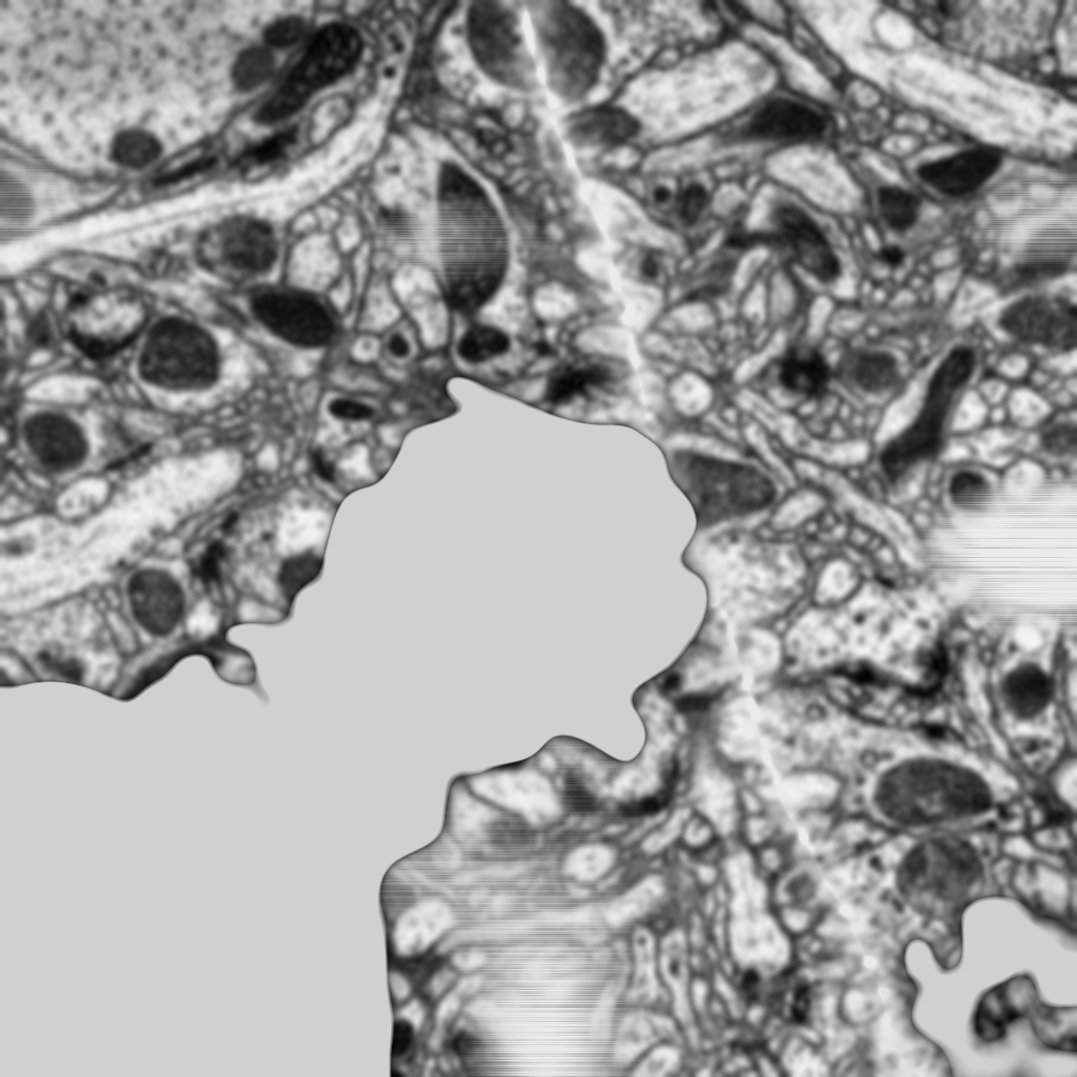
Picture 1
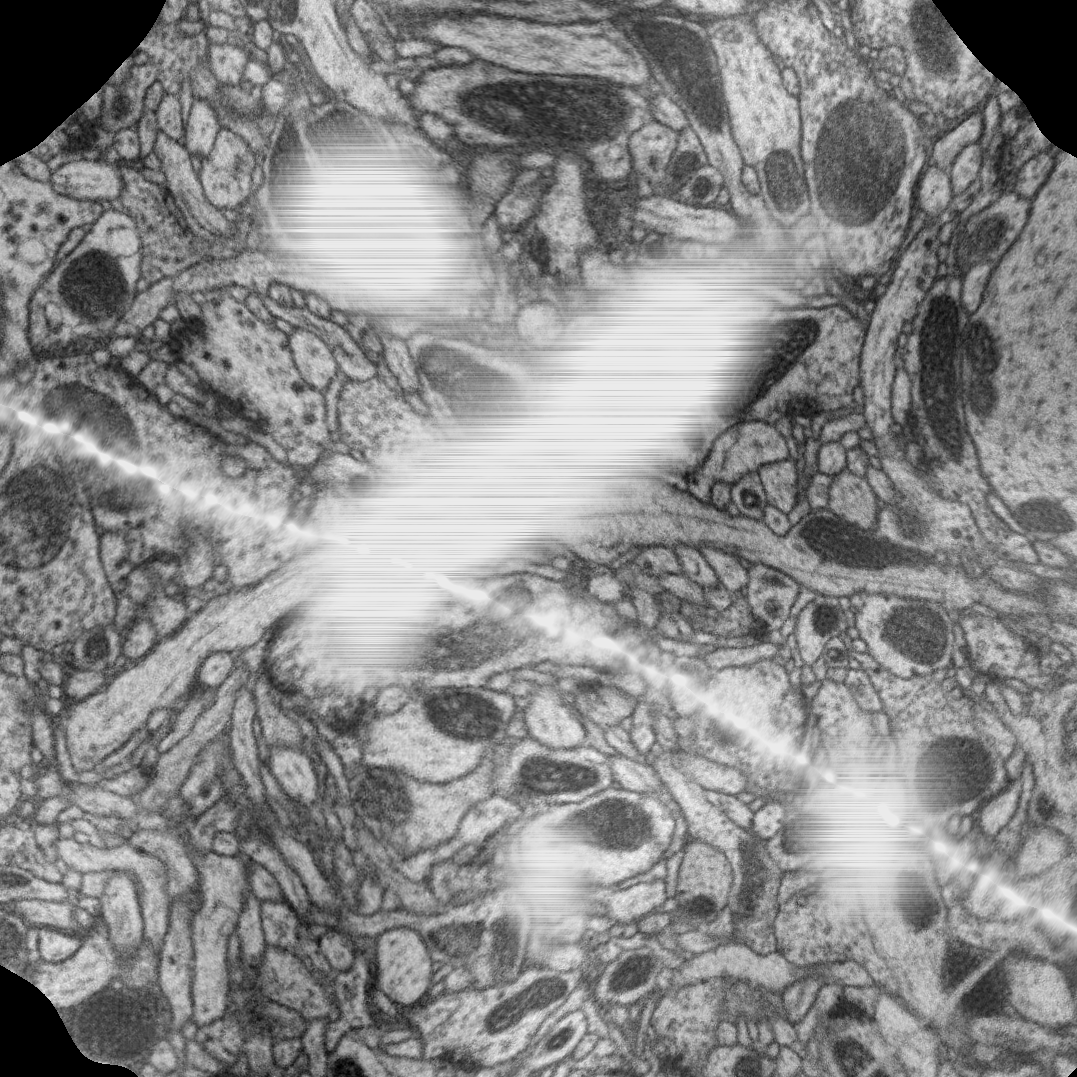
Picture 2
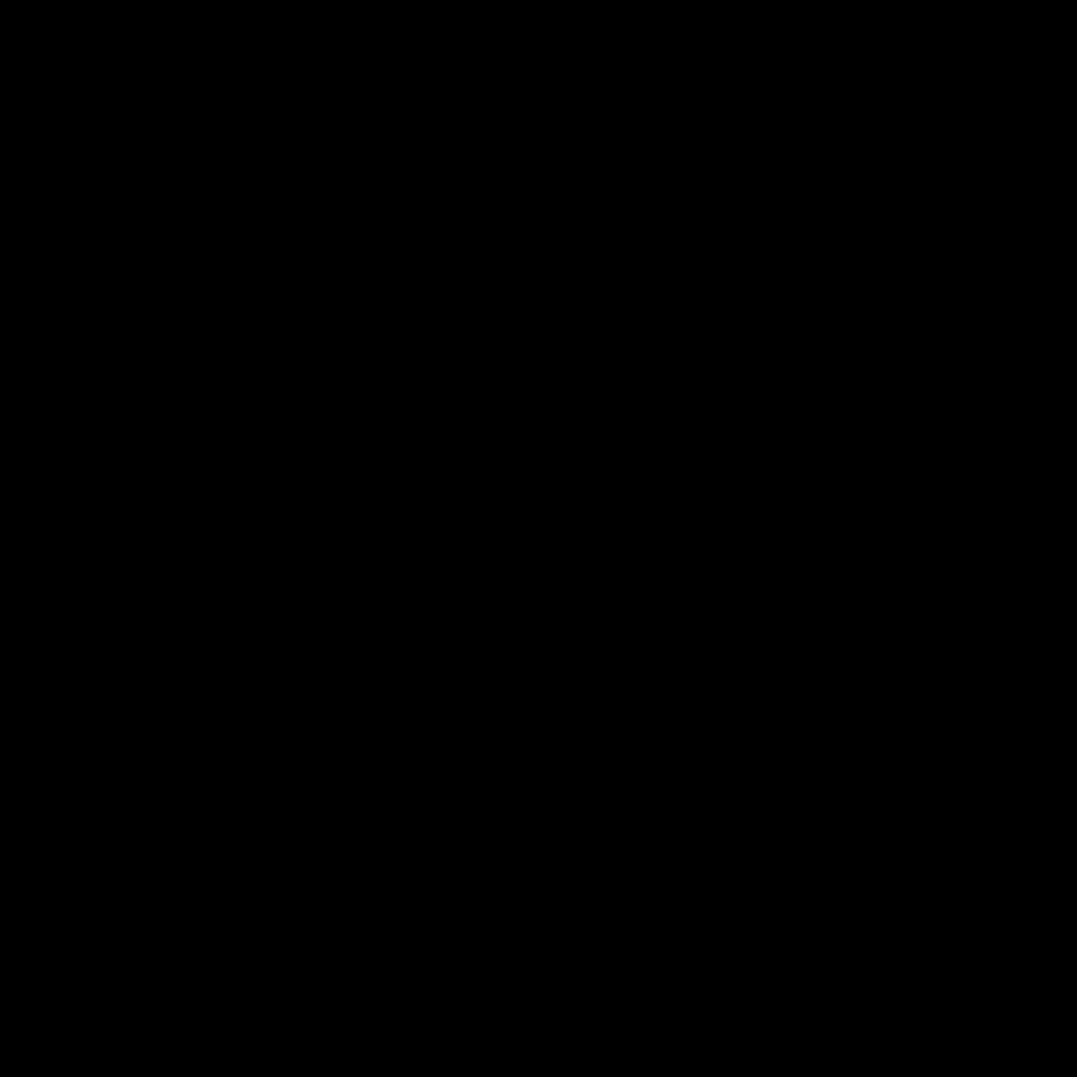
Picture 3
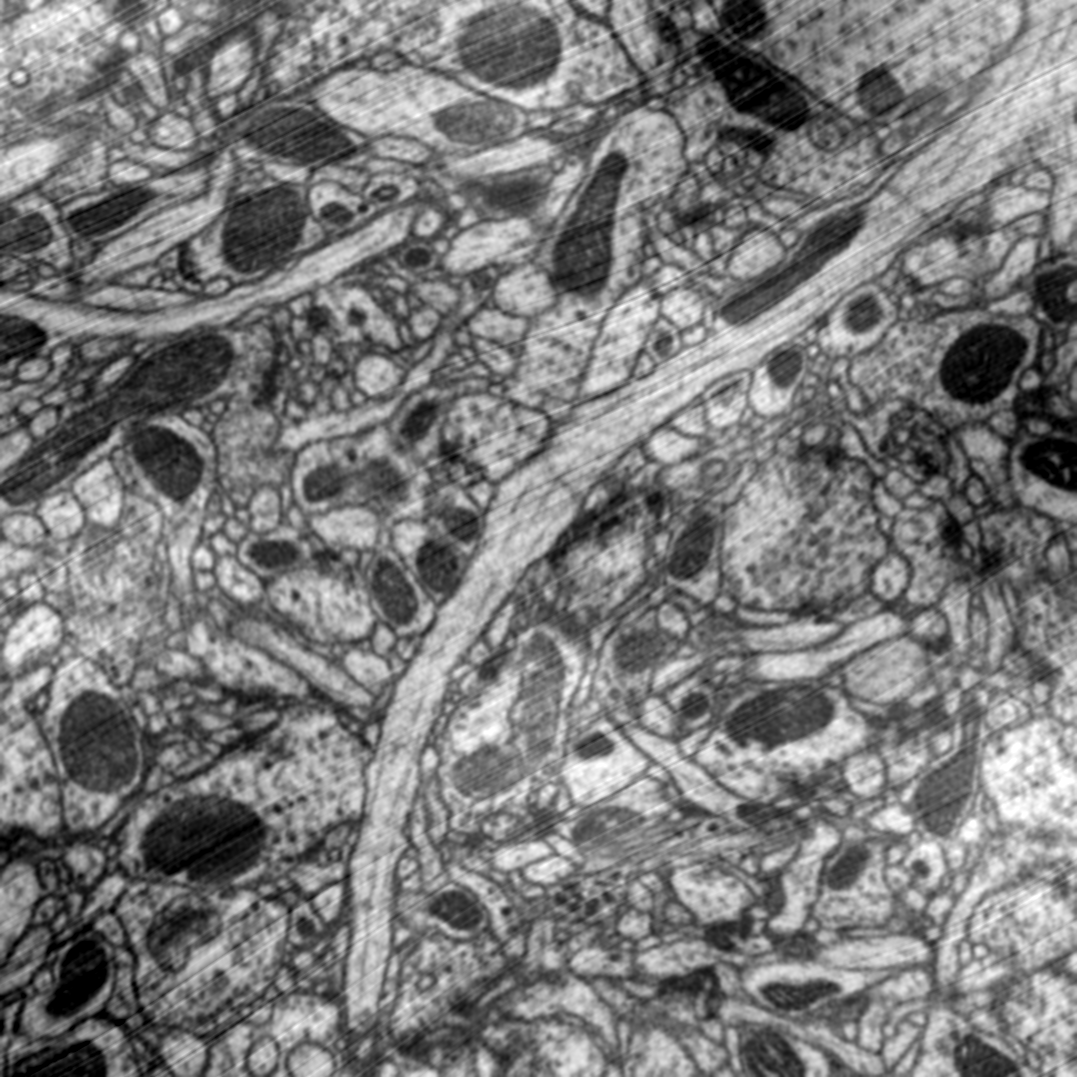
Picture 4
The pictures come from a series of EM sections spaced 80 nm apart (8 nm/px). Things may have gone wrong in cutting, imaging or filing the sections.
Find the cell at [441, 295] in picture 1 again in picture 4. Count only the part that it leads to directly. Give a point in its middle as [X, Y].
[632, 318]

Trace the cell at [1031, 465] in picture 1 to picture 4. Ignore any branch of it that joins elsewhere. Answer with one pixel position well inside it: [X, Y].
[64, 516]

